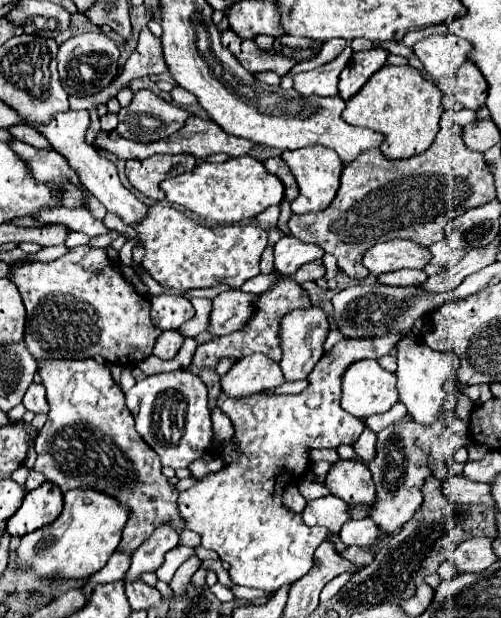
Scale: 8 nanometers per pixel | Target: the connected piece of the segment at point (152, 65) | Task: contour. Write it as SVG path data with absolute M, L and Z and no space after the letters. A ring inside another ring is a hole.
M142 27L136 49L128 57L128 61L122 69L122 75L116 77L104 91L100 91L100 95L70 97L70 107L72 109L90 109L94 105L106 103L110 97L116 97L116 93L122 87L126 87L132 79L144 77L144 75L160 75L160 73L166 73L166 71L168 71L168 65L164 63L160 39L156 35L152 35L148 27Z

